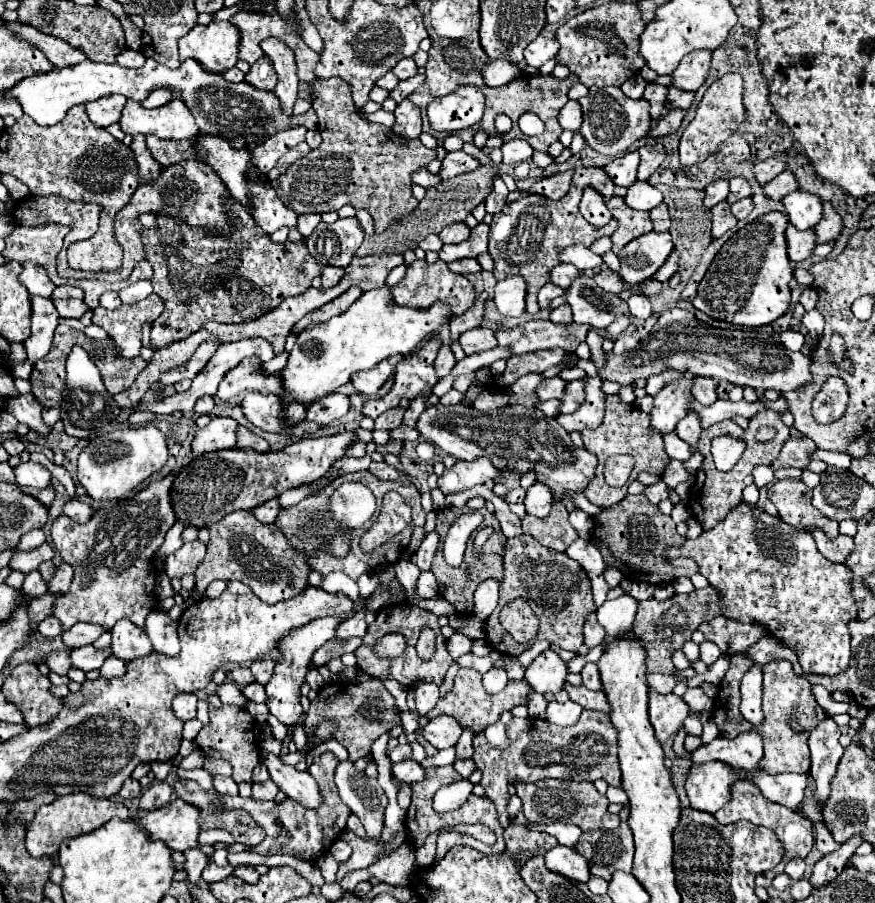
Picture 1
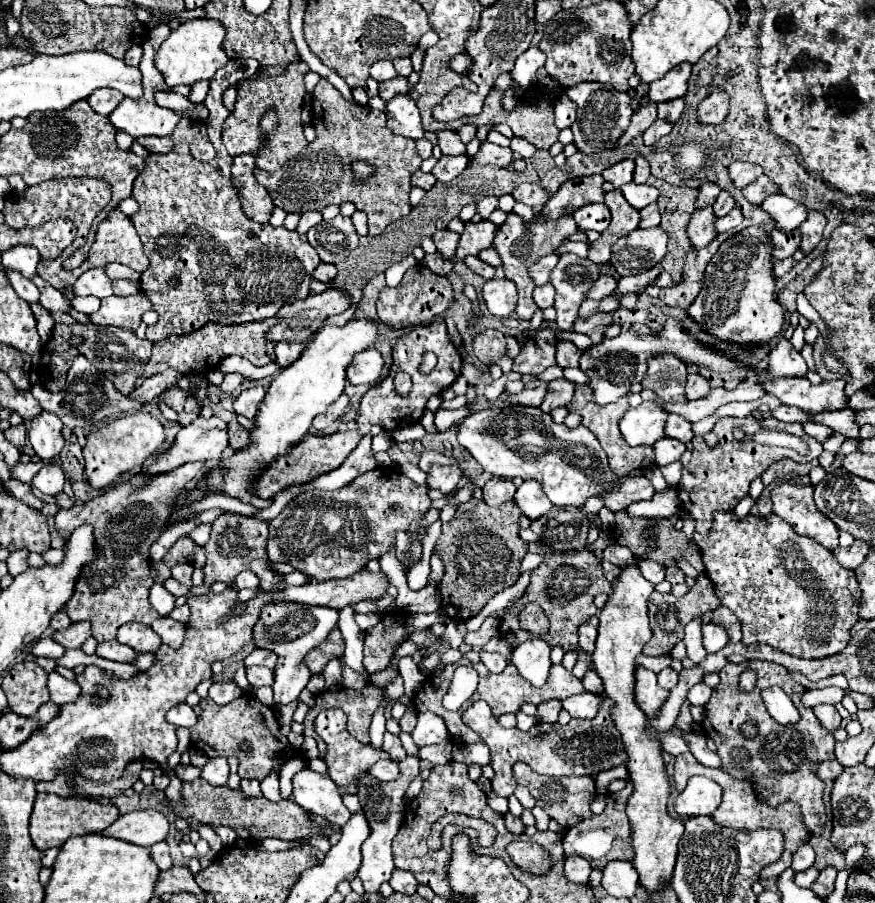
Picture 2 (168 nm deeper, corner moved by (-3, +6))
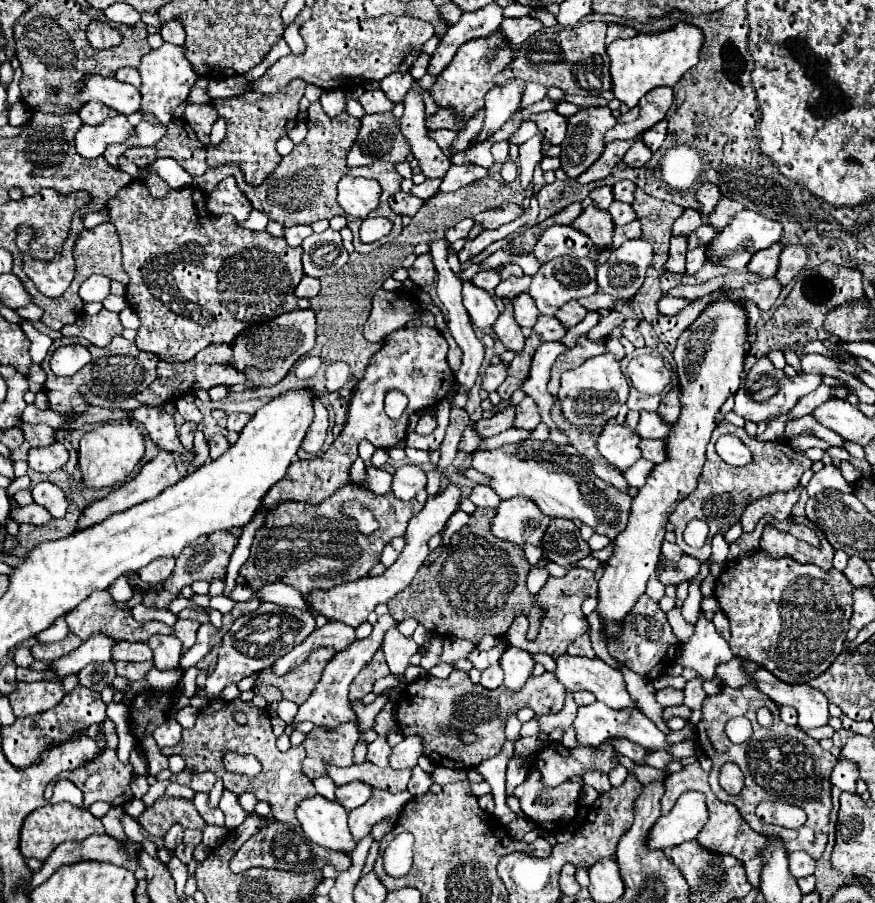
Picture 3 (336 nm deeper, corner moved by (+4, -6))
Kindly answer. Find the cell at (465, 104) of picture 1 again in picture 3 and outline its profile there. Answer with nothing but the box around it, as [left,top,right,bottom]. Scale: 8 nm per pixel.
[430,31,514,119]

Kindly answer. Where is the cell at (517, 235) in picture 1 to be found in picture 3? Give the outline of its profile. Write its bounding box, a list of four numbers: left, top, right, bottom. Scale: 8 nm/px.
[492,299,524,351]

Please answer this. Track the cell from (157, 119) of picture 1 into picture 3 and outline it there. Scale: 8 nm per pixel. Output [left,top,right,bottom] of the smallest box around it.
[76,115,136,159]

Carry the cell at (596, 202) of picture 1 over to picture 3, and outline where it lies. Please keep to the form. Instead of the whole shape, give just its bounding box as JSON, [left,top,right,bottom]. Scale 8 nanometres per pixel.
[534,225,594,263]

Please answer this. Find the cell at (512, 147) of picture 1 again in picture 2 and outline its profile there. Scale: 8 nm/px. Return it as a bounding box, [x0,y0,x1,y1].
[469,141,513,167]

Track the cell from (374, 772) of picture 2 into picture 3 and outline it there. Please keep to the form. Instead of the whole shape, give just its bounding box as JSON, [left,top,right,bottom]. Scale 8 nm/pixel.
[336,781,374,809]

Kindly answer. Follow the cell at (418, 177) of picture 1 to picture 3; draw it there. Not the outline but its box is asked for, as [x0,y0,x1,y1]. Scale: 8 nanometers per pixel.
[390,191,424,217]

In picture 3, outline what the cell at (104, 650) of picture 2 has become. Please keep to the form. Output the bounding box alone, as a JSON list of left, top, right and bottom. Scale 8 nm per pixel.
[112,661,152,681]

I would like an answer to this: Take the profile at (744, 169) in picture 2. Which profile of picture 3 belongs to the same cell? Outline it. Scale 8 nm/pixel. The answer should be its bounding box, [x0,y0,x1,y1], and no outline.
[698,183,722,217]

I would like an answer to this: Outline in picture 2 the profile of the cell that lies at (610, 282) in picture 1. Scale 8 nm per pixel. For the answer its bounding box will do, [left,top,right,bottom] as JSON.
[587,277,617,301]

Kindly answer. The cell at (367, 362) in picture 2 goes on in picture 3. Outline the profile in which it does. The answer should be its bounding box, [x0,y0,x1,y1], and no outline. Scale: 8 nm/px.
[326,361,352,391]

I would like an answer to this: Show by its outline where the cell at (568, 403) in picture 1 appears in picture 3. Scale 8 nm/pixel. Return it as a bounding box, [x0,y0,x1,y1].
[514,397,540,429]

